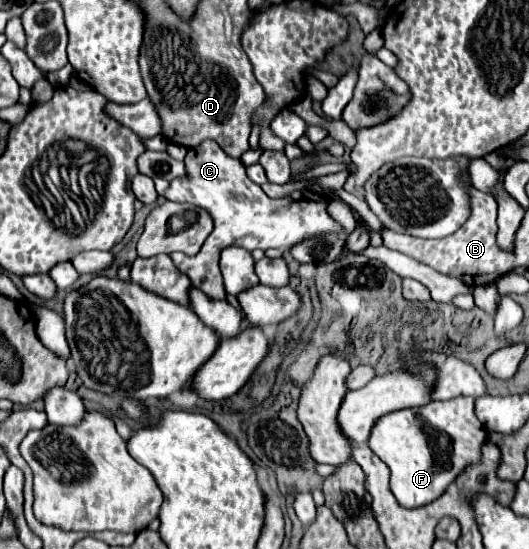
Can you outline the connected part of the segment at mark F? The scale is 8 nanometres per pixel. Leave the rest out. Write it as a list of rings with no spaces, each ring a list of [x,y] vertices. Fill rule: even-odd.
[[[454,397],[380,417],[368,445],[390,467],[390,489],[398,503],[406,509],[416,509],[436,501],[466,465],[478,461],[482,441],[488,441],[488,433],[474,415],[474,397]]]

